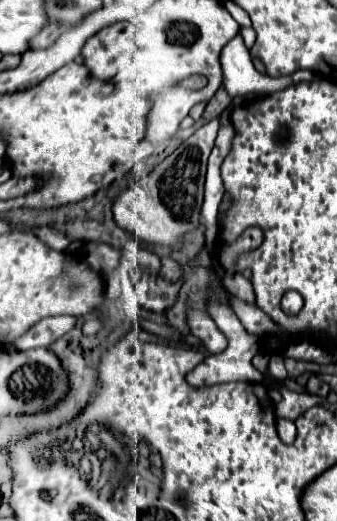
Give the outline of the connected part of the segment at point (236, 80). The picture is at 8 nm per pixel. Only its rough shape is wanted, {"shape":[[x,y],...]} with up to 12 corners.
{"shape":[[240,34],[224,46],[224,88],[232,98],[280,92],[318,77],[310,70],[260,74]]}

